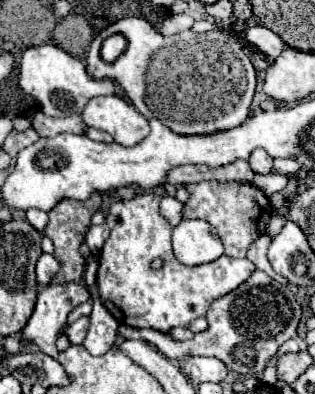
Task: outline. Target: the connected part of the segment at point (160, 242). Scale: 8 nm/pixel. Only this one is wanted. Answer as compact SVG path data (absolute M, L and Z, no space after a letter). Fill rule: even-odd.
M150 192L136 194L132 200L120 200L110 206L108 224L112 232L100 252L96 282L102 304L120 324L168 332L174 326L188 326L190 320L204 316L210 302L236 290L252 276L256 266L246 258L230 256L220 256L200 266L180 264L172 256L172 226L160 216L158 202L160 196ZM154 258L164 260L160 270L150 268Z

